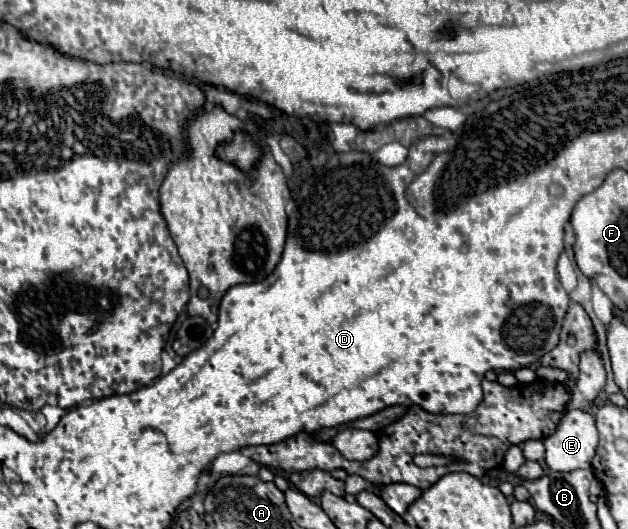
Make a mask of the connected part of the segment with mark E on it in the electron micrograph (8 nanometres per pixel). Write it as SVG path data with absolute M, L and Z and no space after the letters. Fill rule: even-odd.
M567 410L557 430L543 440L545 462L557 472L591 468L597 442L599 432L595 416L585 410Z

